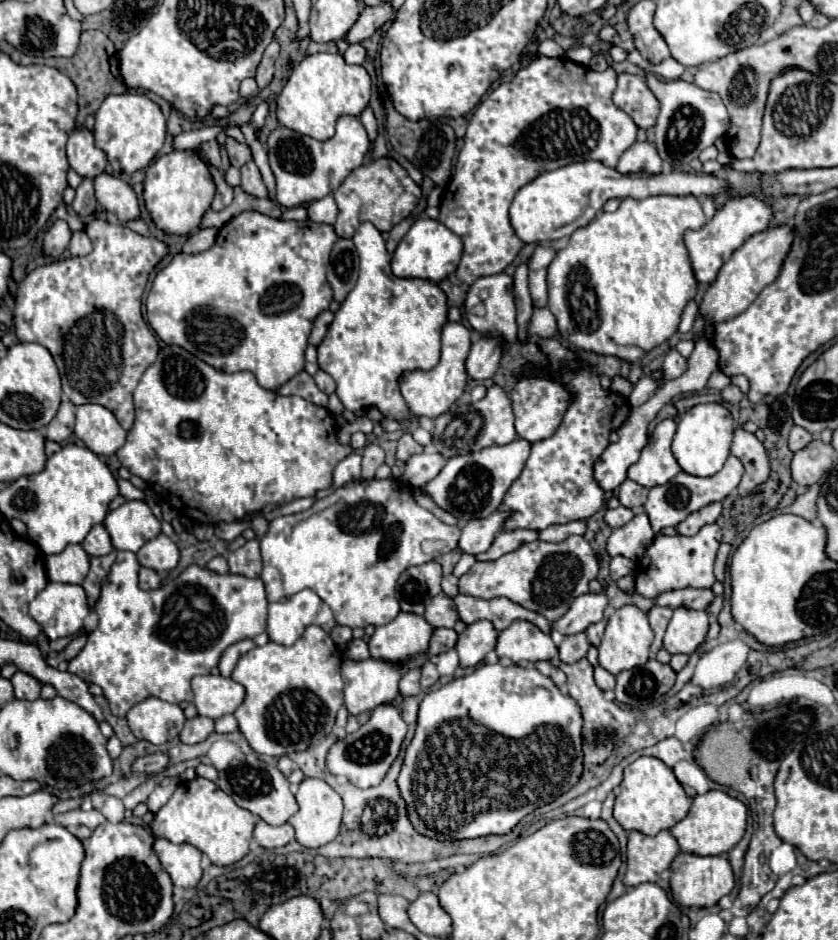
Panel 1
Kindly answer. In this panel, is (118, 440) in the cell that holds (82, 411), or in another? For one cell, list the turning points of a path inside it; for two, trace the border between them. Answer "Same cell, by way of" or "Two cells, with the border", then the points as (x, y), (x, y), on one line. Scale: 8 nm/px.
Same cell, by way of (95, 411), (110, 421)

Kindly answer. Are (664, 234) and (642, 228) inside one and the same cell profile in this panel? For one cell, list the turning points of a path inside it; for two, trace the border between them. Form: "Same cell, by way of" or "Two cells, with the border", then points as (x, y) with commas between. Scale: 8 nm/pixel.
Same cell, by way of (656, 240)

